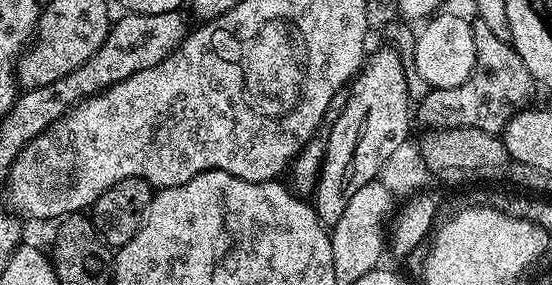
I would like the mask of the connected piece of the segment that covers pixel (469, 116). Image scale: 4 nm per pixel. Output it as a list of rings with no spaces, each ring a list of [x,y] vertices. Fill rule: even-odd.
[[[479,21],[472,23],[472,31],[474,37],[474,57],[476,60],[469,79],[464,84],[454,88],[433,87],[425,90],[426,93],[421,97],[420,104],[417,107],[415,104],[415,122],[417,119],[424,126],[424,129],[445,131],[451,127],[473,127],[474,129],[482,129],[491,135],[500,135],[510,121],[510,117],[514,117],[531,104],[528,102],[532,99],[534,80],[530,69],[526,69],[526,61],[522,61],[522,57],[518,57],[518,53],[512,47],[511,42],[497,38],[497,35],[493,34],[492,30],[489,30],[489,26]]]

